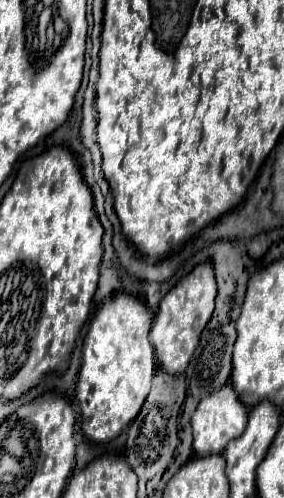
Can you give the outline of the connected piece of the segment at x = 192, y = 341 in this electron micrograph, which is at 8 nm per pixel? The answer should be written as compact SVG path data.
M212 263L196 265L186 277L182 277L176 283L176 287L172 287L164 295L150 329L150 343L156 351L160 369L172 375L182 373L186 369L194 349L198 347L198 337L214 311L214 297L216 297L216 273Z

